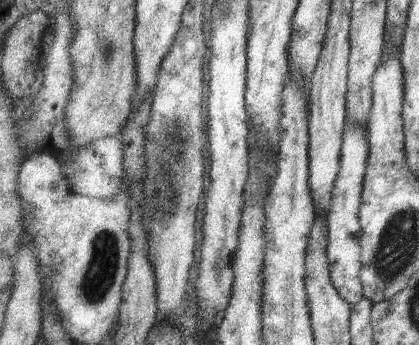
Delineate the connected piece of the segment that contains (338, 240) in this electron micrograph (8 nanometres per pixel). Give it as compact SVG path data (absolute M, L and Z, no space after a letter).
M347 123L344 128L344 146L342 150L341 172L333 190L332 208L328 212L328 259L333 284L348 303L353 306L365 298L364 283L361 278L362 246L360 236L363 234L360 223L360 206L364 191L364 182L370 155L370 142L367 128Z

